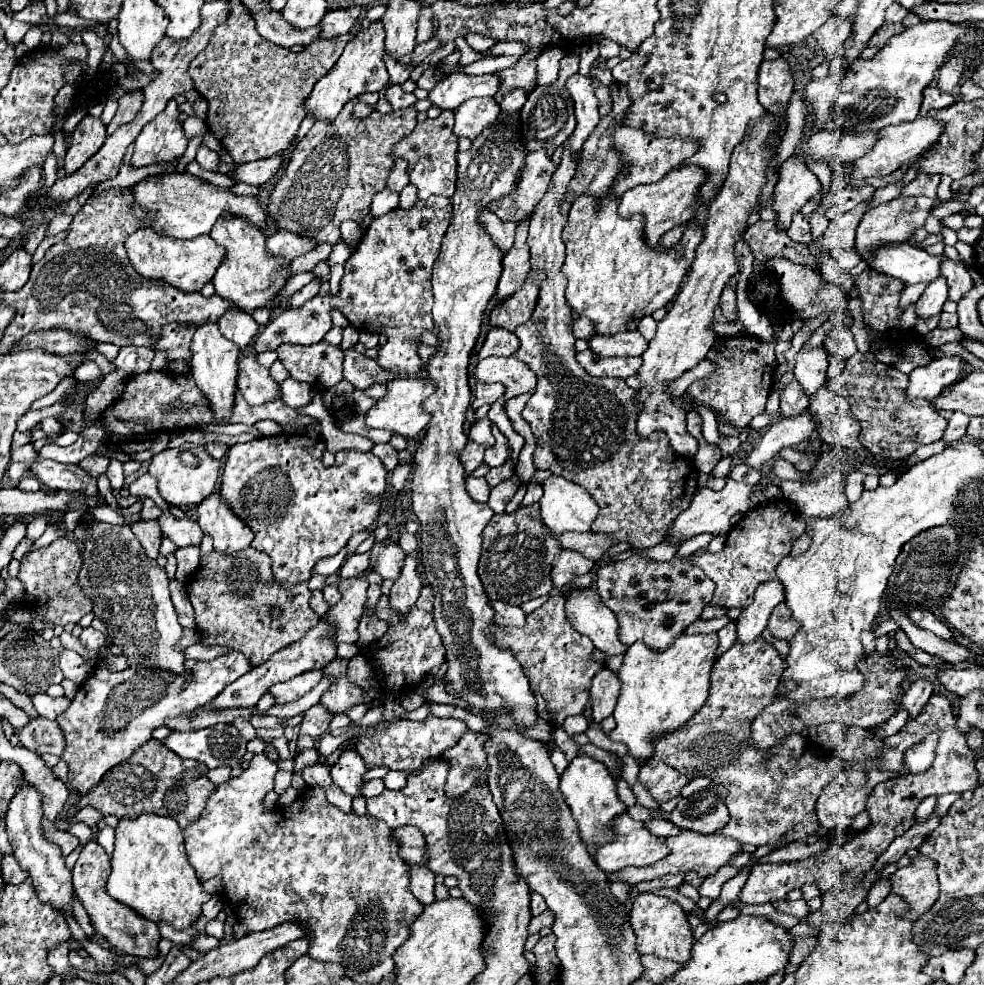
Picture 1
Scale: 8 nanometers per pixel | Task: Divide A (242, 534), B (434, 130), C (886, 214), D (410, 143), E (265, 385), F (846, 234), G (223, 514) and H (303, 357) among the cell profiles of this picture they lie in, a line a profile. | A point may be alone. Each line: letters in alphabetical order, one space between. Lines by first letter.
A G
B D
C
E
F
H

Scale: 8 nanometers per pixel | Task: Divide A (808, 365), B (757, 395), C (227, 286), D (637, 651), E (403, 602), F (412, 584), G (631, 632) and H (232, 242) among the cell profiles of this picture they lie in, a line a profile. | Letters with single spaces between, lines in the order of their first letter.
A
B
C H
D
E F
G

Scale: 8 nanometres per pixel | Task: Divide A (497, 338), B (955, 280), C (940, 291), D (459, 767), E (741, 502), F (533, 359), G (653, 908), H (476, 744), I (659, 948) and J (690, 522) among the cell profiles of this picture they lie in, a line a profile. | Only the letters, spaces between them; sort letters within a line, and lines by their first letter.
A
B
C
D H
E J
F
G I

